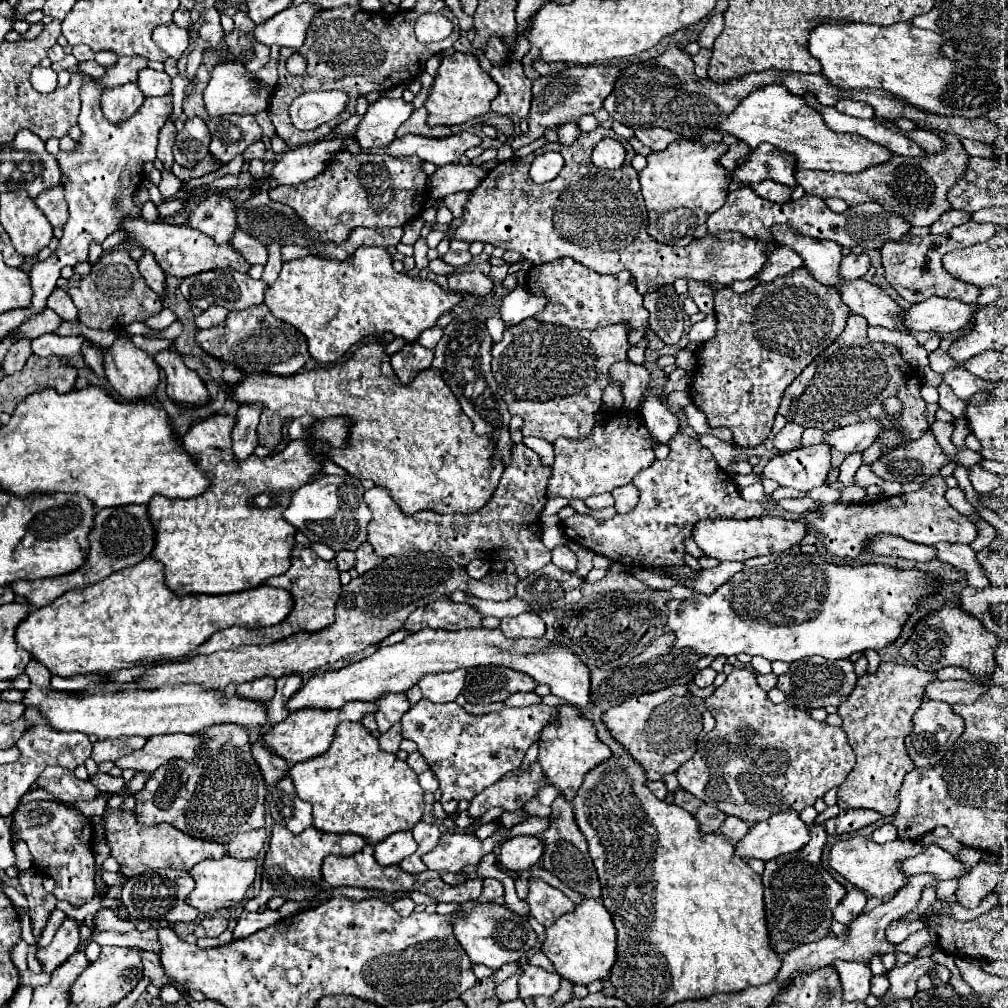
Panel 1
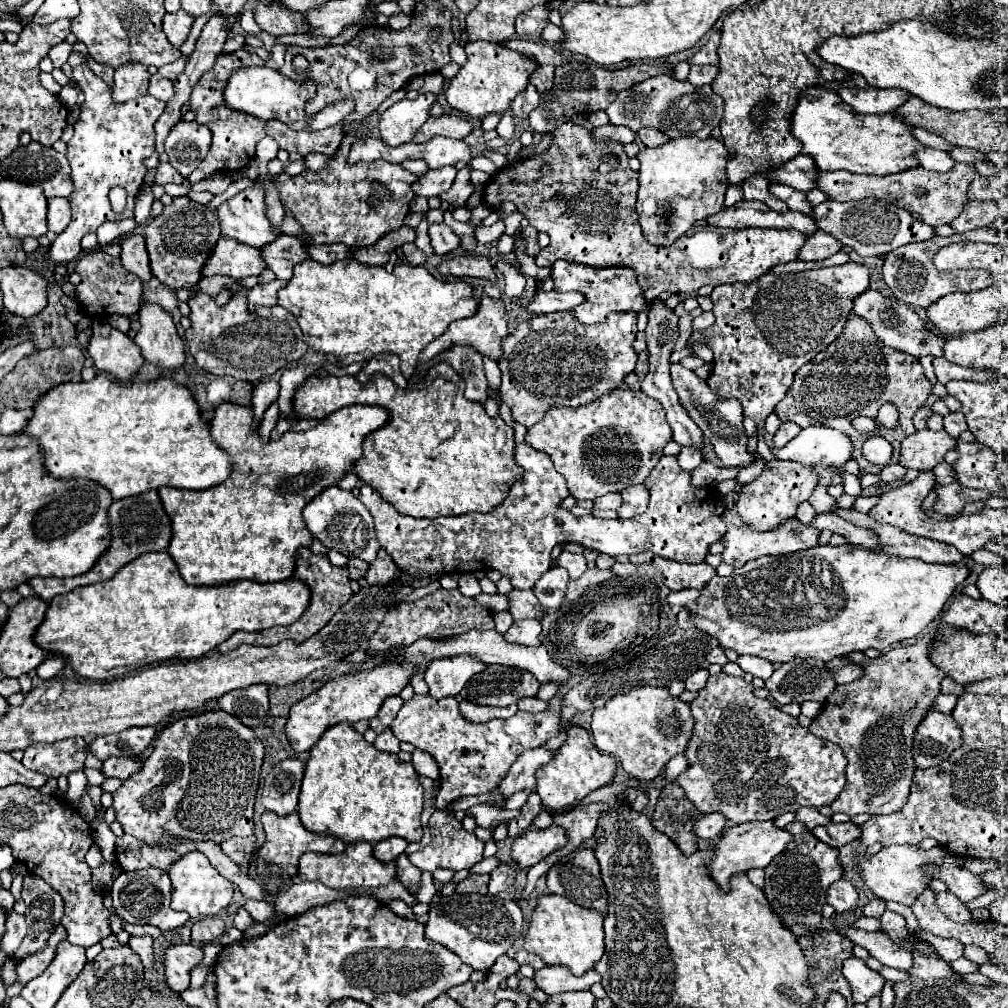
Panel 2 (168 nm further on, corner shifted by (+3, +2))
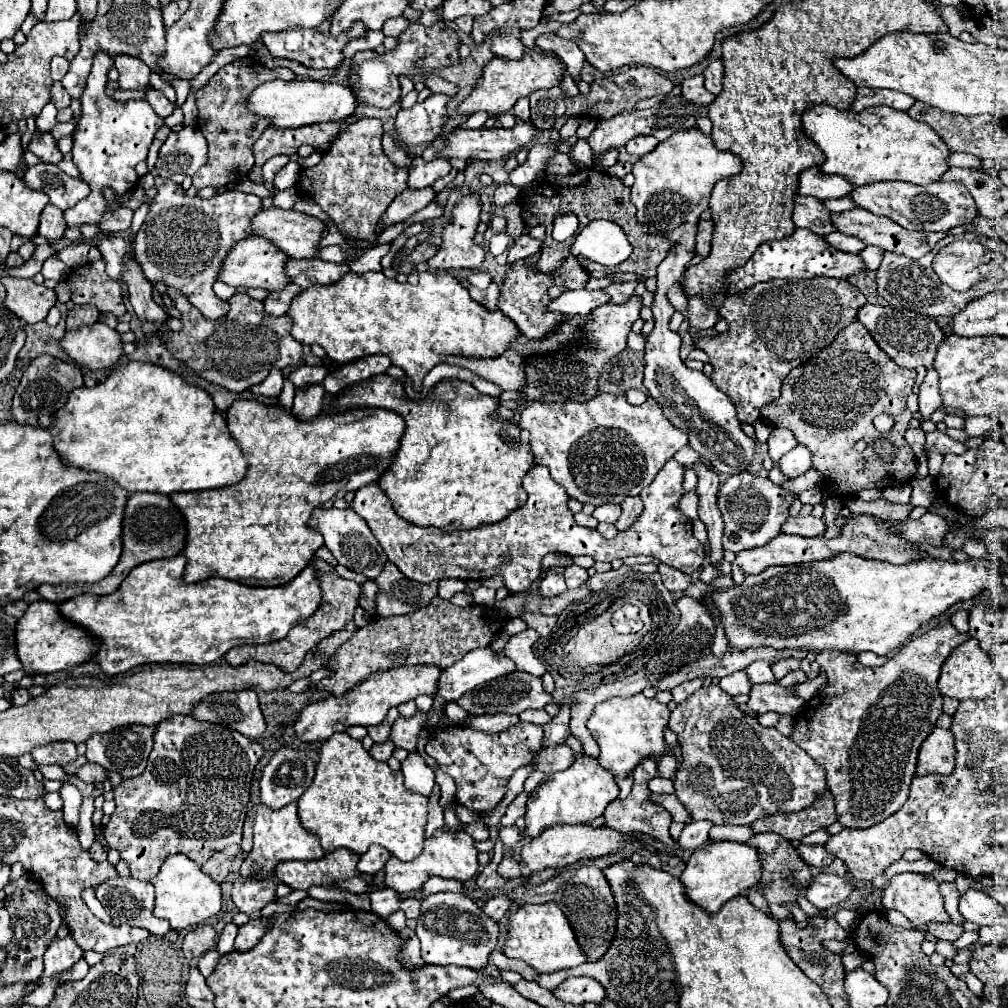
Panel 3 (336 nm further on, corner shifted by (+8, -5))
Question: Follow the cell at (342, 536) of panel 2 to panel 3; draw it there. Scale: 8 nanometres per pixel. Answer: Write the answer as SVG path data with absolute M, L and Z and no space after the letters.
M316 508L312 512L312 518L308 520L308 528L324 536L324 546L332 552L332 556L338 560L338 564L364 574L366 578L376 578L384 564L388 562L384 550L376 542L374 534L368 530L368 524L364 518L360 518L352 508L338 510L338 508Z

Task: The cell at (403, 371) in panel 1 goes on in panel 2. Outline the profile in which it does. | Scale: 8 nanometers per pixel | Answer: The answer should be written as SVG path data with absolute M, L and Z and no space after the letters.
M375 355L373 359L369 359L365 363L365 367L355 377L361 383L365 383L373 373L385 373L385 375L389 375L395 381L395 385L399 385L399 387L407 387L409 385L409 381L399 371L399 359L395 355Z

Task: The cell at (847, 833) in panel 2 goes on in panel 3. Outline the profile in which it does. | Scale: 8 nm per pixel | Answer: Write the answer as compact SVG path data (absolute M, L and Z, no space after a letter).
M800 844L796 848L796 852L800 854L800 858L804 858L804 862L810 862L810 866L826 866L834 860L834 854L830 854L826 850L826 846L804 846L804 844Z

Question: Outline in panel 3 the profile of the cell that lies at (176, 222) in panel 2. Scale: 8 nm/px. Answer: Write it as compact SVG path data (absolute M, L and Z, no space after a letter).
M156 176L154 186L158 190L158 196L150 204L150 214L134 238L136 262L140 264L142 274L150 284L162 282L168 288L170 286L178 288L206 318L216 320L228 312L228 302L216 298L212 292L212 284L216 282L216 274L220 270L220 260L224 260L224 254L228 254L230 246L234 246L236 242L244 240L250 234L250 230L248 230L250 218L252 218L252 214L256 214L256 210L262 208L260 198L254 194L238 192L238 190L228 190L210 200L190 198L184 194L184 188L180 184L174 184L172 180L162 178L162 176Z

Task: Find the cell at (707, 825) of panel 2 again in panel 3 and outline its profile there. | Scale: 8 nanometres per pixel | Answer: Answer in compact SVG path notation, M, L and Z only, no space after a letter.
M690 822L690 824L682 830L682 834L680 834L680 838L678 838L678 844L680 844L682 848L686 848L686 850L696 850L696 848L700 848L700 846L708 840L708 832L710 832L712 826L714 826L712 822Z

